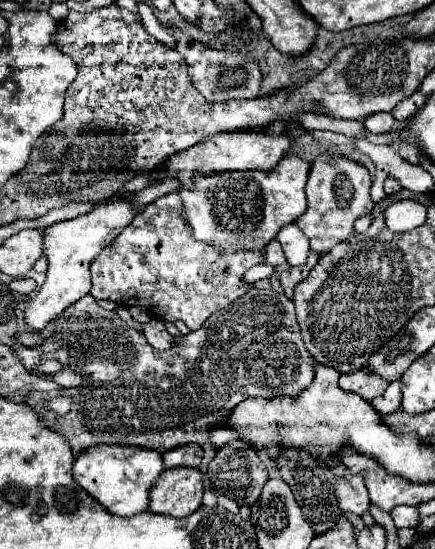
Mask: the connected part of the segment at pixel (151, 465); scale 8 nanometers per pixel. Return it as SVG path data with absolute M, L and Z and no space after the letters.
M95 444L75 456L73 478L89 492L107 512L117 516L133 516L149 506L149 490L157 476L163 472L163 460L157 452L145 448L119 446L119 444Z

